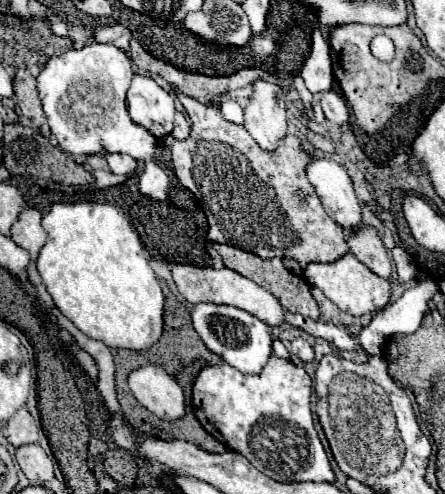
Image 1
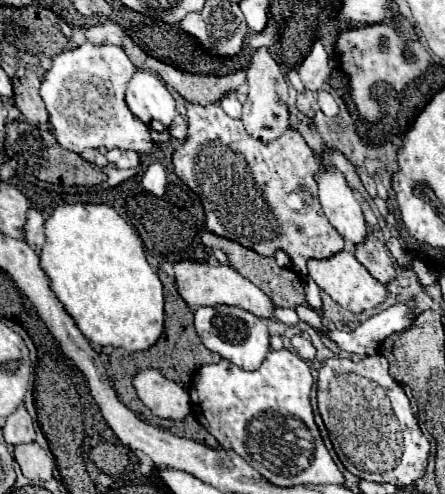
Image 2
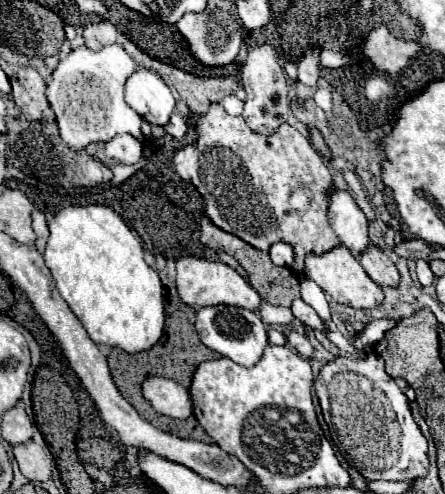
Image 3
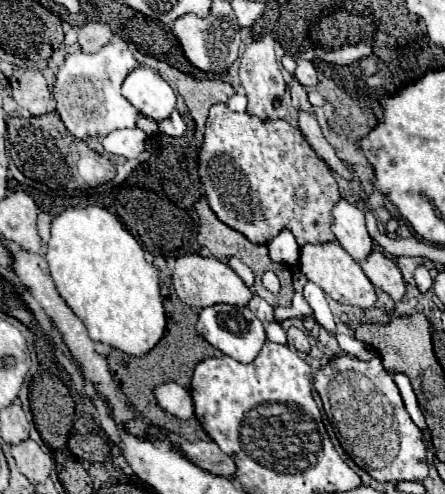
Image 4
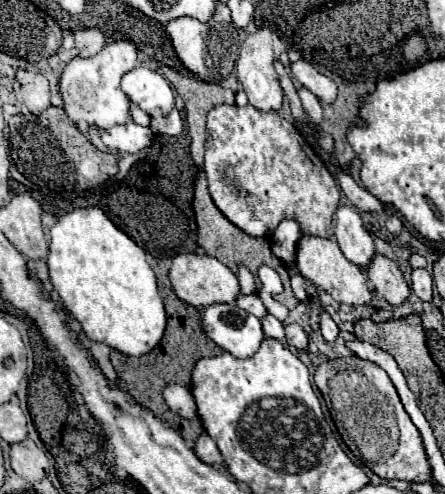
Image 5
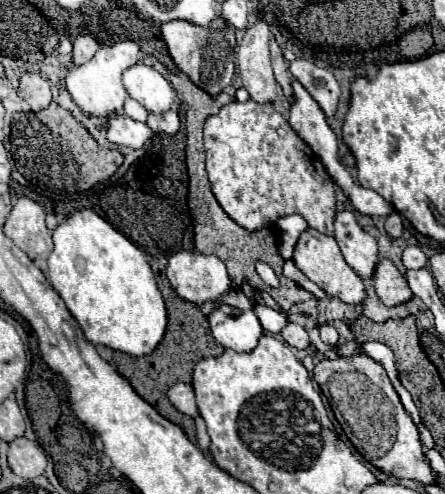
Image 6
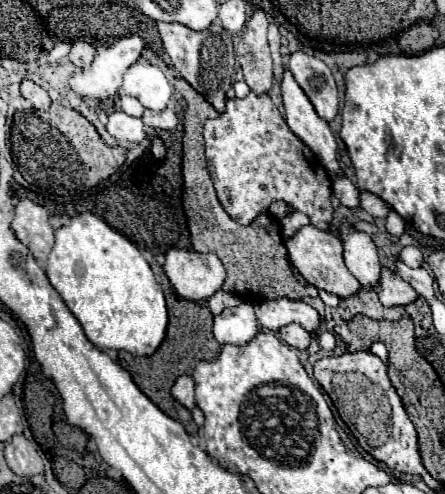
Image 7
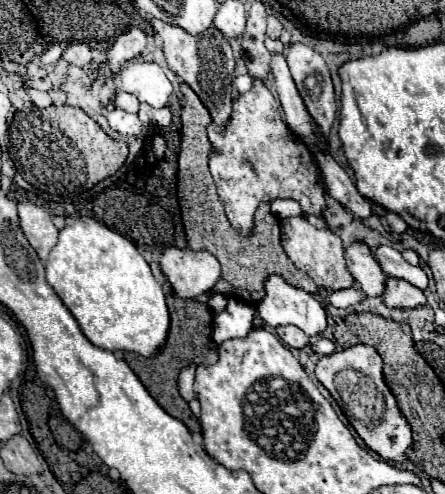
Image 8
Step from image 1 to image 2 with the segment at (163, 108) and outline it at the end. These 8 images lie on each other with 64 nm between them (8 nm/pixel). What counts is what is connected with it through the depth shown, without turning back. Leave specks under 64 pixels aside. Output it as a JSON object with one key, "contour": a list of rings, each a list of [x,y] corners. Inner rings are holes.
{"contour":[[[138,70],[126,90],[126,104],[132,114],[152,130],[168,130],[176,116],[176,104],[156,74]]]}

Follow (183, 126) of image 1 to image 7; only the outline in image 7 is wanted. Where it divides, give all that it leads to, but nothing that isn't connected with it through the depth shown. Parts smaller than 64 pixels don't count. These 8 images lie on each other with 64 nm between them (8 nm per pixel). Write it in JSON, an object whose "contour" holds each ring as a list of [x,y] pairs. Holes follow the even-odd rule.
{"contour":[[[144,110],[144,118],[142,122],[150,128],[162,128],[162,130],[174,130],[178,126],[178,118],[172,110],[164,110],[164,112],[152,112],[152,110]]]}

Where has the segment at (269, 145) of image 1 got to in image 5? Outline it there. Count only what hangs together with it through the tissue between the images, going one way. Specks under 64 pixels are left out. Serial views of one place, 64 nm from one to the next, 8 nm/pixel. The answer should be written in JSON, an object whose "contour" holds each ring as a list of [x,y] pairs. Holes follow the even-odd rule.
{"contour":[[[268,28],[256,30],[256,34],[248,36],[248,40],[242,42],[240,46],[240,56],[236,62],[236,72],[238,80],[242,84],[242,90],[248,94],[248,104],[262,112],[278,112],[284,102],[284,92],[278,80],[278,74],[274,70],[274,50],[272,50],[272,32]]]}

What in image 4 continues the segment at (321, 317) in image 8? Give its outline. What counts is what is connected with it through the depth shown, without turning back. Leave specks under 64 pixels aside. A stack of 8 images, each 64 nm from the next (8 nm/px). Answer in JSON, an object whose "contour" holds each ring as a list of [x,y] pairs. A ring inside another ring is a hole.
{"contour":[[[270,322],[270,324],[264,324],[266,328],[266,334],[268,334],[268,340],[270,342],[276,342],[276,344],[286,344],[287,335],[284,329],[278,322]]]}

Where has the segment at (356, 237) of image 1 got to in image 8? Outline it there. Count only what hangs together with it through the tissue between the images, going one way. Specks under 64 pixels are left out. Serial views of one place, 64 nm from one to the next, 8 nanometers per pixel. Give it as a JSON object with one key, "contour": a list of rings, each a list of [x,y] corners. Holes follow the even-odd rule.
{"contour":[[[386,278],[386,288],[382,292],[382,300],[390,308],[416,308],[426,302],[426,296],[420,288],[412,286],[400,278]]]}

